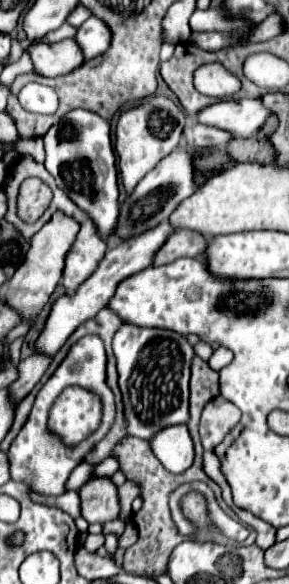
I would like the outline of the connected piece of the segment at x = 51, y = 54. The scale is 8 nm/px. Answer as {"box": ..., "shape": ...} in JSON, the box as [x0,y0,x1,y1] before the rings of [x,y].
{"box":[26,39,84,77],"shape":[[[64,39],[52,45],[46,43],[28,45],[26,53],[30,53],[30,59],[34,63],[34,73],[44,77],[66,75],[84,63],[82,49],[76,45],[74,39]]]}

